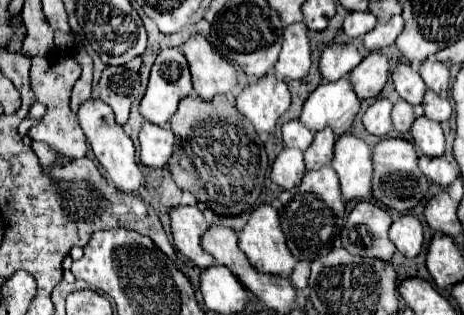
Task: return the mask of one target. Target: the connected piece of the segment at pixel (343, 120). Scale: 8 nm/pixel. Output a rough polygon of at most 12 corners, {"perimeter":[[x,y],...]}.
{"perimeter":[[349,79],[321,83],[305,101],[311,131],[351,129],[361,101]]}

